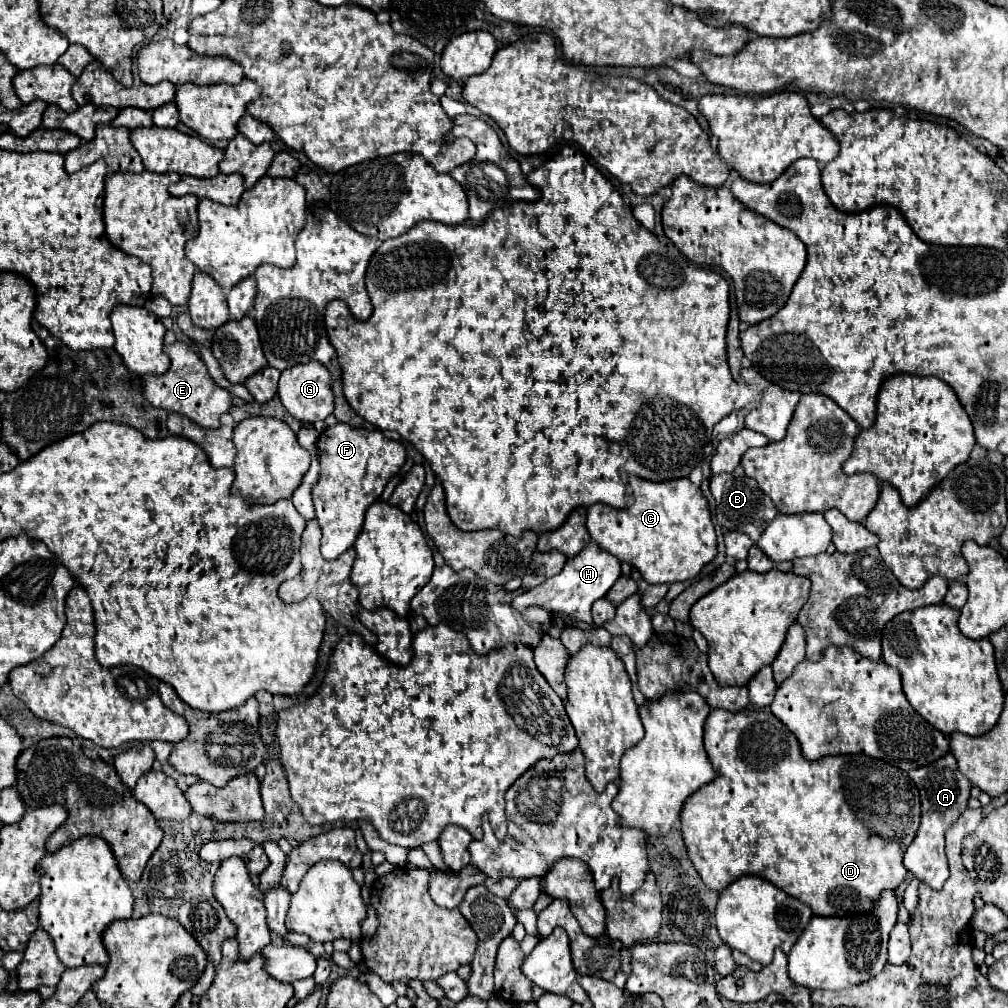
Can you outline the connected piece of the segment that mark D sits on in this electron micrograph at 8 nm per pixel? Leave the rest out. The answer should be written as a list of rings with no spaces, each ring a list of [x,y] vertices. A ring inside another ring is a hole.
[[[713,710],[705,722],[705,750],[713,762],[717,778],[709,786],[695,792],[685,802],[685,806],[681,810],[681,832],[683,832],[687,854],[693,862],[693,866],[697,868],[705,886],[709,886],[711,890],[721,892],[721,890],[725,890],[725,886],[729,886],[729,882],[737,880],[739,876],[753,874],[753,876],[761,876],[761,878],[773,882],[777,888],[785,890],[789,896],[805,902],[813,910],[815,916],[843,918],[843,916],[871,912],[873,906],[877,904],[877,898],[881,898],[881,892],[885,892],[885,890],[895,892],[897,886],[901,882],[905,882],[907,868],[903,866],[903,854],[905,854],[907,846],[913,842],[917,828],[919,828],[919,820],[921,820],[919,790],[905,770],[899,770],[899,768],[887,764],[885,760],[869,758],[863,754],[825,756],[821,760],[811,762],[801,754],[795,734],[781,720],[777,720],[769,710],[741,710],[741,714],[729,714],[727,710]]]

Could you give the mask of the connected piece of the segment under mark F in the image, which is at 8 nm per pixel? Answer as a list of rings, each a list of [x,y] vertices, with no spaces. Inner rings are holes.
[[[341,422],[319,434],[317,454],[321,462],[321,480],[313,488],[313,504],[323,534],[321,554],[325,560],[337,560],[353,546],[361,532],[367,508],[377,502],[387,482],[401,470],[407,456],[401,442],[385,438],[379,430],[351,428]]]

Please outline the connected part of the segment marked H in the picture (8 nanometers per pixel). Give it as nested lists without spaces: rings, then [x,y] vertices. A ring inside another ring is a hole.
[[[591,540],[577,556],[573,556],[565,562],[565,568],[557,576],[545,580],[537,588],[531,588],[529,592],[523,592],[521,596],[515,596],[511,606],[515,610],[525,610],[529,606],[539,606],[547,612],[563,612],[563,614],[571,616],[573,620],[593,624],[593,618],[591,618],[593,602],[603,598],[609,592],[609,588],[613,586],[613,582],[617,582],[619,576],[621,576],[619,560],[615,556],[611,556],[607,550],[599,548],[597,542]]]

